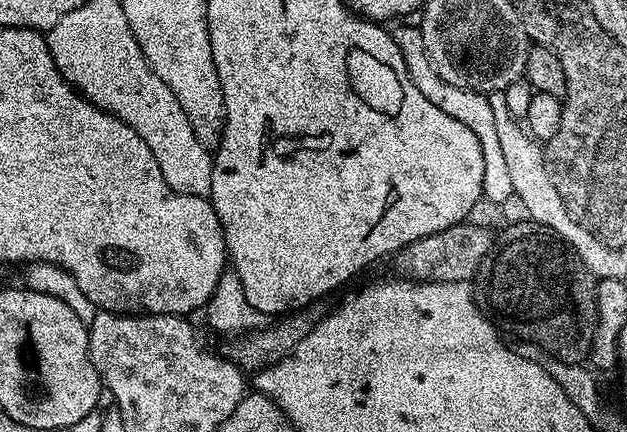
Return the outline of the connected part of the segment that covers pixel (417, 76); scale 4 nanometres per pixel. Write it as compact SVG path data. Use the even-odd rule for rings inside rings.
M397 23L391 29L394 42L398 46L398 54L402 54L402 62L406 62L406 74L410 74L410 82L418 89L418 94L438 106L442 114L450 114L454 122L460 122L477 139L477 144L482 152L482 188L481 193L485 201L489 200L492 206L499 206L506 202L506 198L513 196L509 171L506 161L502 156L500 142L494 126L494 117L488 102L487 95L479 92L463 92L458 86L450 86L450 82L442 82L438 78L438 70L430 66L430 58L426 54L426 42L422 42L422 34L419 28Z

